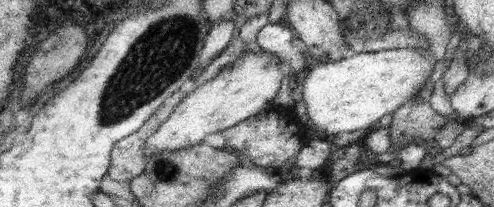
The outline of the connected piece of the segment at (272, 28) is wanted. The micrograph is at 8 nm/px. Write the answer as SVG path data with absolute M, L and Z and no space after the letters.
M268 23L258 33L258 46L272 55L276 55L293 75L293 82L299 82L308 71L305 58L300 50L293 46L292 40L296 36L294 30L283 26L283 23Z

